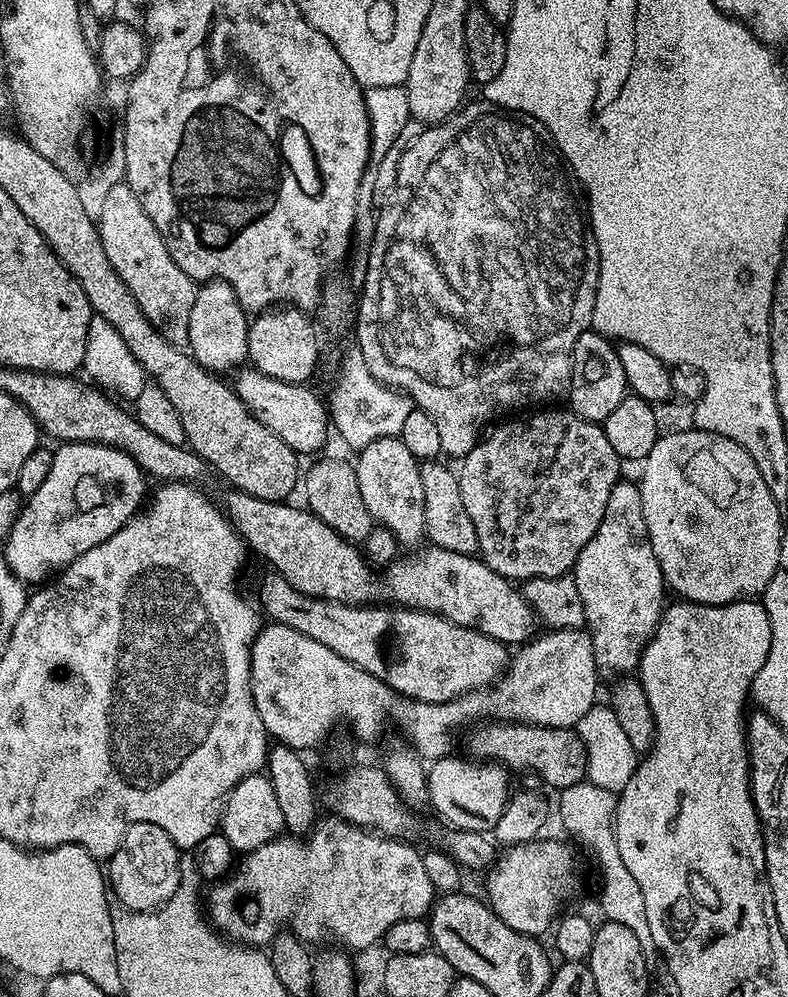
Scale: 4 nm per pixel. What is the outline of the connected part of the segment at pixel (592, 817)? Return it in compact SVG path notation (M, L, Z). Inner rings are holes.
M585 780L561 789L557 796L559 796L558 812L561 822L568 830L578 828L582 832L580 838L588 846L598 864L602 880L600 906L605 914L604 918L607 921L618 922L620 925L629 927L637 935L638 942L641 943L642 954L646 962L650 966L655 965L660 955L650 931L650 924L646 921L645 899L642 898L642 890L639 889L638 882L623 865L622 856L618 851L616 840L617 793Z

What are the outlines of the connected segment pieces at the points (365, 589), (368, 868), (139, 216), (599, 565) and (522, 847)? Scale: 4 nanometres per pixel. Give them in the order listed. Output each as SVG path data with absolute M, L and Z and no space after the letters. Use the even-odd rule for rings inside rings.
M228 490L225 494L224 500L222 499L222 511L225 516L228 517L228 521L231 522L232 527L236 529L236 533L239 534L241 540L244 541L245 545L249 549L252 548L269 564L271 571L277 576L286 578L286 582L290 582L290 586L294 586L294 590L302 590L302 594L310 594L314 598L322 598L323 600L336 600L339 604L355 604L357 606L368 606L380 596L380 592L385 596L385 601L391 602L393 605L402 608L417 608L423 612L429 612L430 614L438 614L442 618L446 618L450 622L454 622L458 626L466 626L467 628L473 628L478 630L482 634L486 634L490 638L499 640L501 644L505 646L523 645L525 642L533 639L534 631L532 627L537 627L538 621L536 619L536 613L532 611L532 607L526 602L523 591L517 588L517 585L513 581L503 577L502 574L498 574L494 570L490 570L490 566L486 566L484 561L477 558L475 555L467 556L466 554L458 554L454 550L442 550L441 548L433 548L431 546L425 547L425 552L420 552L417 556L404 556L401 555L399 558L392 561L391 564L387 565L383 569L384 581L380 581L379 571L374 570L373 565L369 564L363 551L353 541L342 538L334 530L330 530L330 526L326 526L326 522L322 522L322 518L318 518L314 513L309 512L307 507L299 506L295 508L292 502L281 502L279 500L263 500L262 498L254 498L250 494L245 492L238 492L235 490Z
M317 819L306 838L281 834L258 846L243 857L241 864L239 861L227 875L213 883L216 885L206 896L206 904L212 907L211 919L225 937L249 946L268 946L282 926L287 926L299 940L313 942L322 939L324 932L329 932L338 943L345 944L340 946L357 950L383 941L386 930L394 926L394 922L402 922L406 918L422 920L431 913L438 893L430 878L426 878L421 853L415 852L407 844L407 839L382 836L367 828L347 824L342 819L331 819Z
M128 183L110 186L106 198L102 198L98 227L102 250L106 250L110 266L114 266L118 278L122 278L122 282L130 290L141 314L169 344L187 345L190 310L194 310L197 281L178 270L178 262L170 258L170 250L166 250L166 242L162 242L162 234L158 234L154 222L150 222L150 214L142 210L142 202L138 202L138 197L134 190L130 190Z
M628 478L621 479L614 490L610 490L610 502L606 502L606 514L602 514L602 526L598 526L594 538L582 546L570 575L578 586L578 595L586 610L584 622L592 638L597 669L601 673L609 672L612 678L635 673L640 666L640 655L652 639L660 616L664 613L666 583L658 559L655 558L654 546L650 546L646 518L642 518L642 494L633 481L631 484Z
M544 839L526 840L505 847L486 873L488 907L510 926L510 930L537 938L543 937L543 932L547 933L561 915L560 903L567 898L572 888L572 875L576 872L576 856L571 846L560 840Z

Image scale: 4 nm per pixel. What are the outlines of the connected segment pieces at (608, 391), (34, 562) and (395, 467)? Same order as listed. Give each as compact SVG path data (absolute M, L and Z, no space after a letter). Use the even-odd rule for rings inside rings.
M595 330L584 332L574 342L572 351L572 377L566 397L570 402L571 411L581 416L583 420L603 422L618 407L628 392L626 373L622 370L622 362L616 353L617 345L607 336L600 335Z
M61 443L53 451L50 474L46 474L46 482L42 482L42 486L38 486L38 490L34 490L34 494L27 497L12 529L2 541L2 558L16 579L24 581L25 585L36 586L55 577L82 554L86 554L86 550L94 550L94 546L106 542L106 538L118 534L118 530L126 526L128 519L136 515L145 503L144 483L144 471L137 466L134 458L130 458L122 450L105 444Z
M387 436L370 442L370 446L359 449L354 463L358 474L358 487L366 510L370 510L373 521L379 527L396 535L397 545L416 544L425 539L424 503L422 502L422 480L420 464L399 436Z

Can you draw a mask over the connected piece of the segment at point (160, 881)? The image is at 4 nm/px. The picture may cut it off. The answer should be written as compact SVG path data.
M150 822L129 824L119 841L118 850L106 864L106 882L113 899L128 911L155 911L176 893L181 882L180 850L160 826Z

